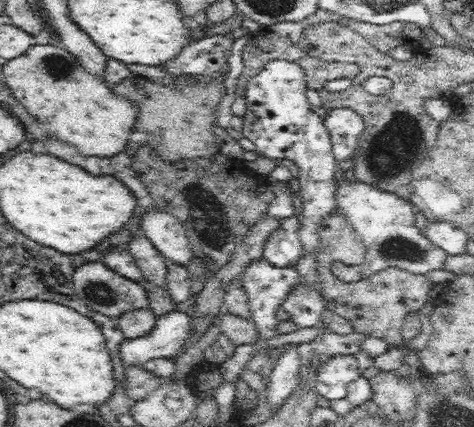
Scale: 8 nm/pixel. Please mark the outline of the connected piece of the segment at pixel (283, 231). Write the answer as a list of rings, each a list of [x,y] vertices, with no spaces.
[[[288,216],[268,236],[263,249],[263,257],[272,265],[296,266],[304,257],[305,249],[300,237],[300,220],[296,216]]]

